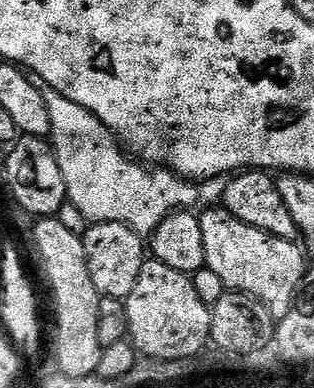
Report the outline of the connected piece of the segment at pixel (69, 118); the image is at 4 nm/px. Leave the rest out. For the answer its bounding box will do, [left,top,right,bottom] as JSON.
[43,87,197,237]

